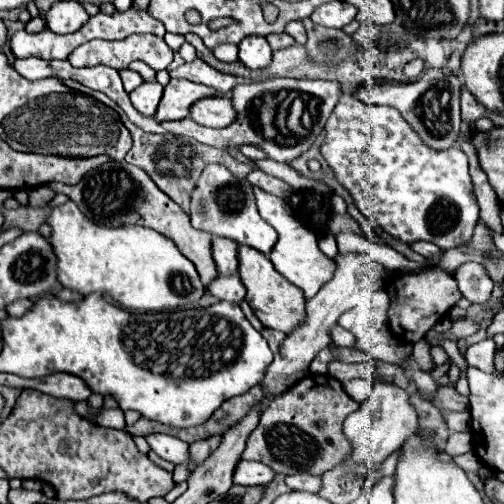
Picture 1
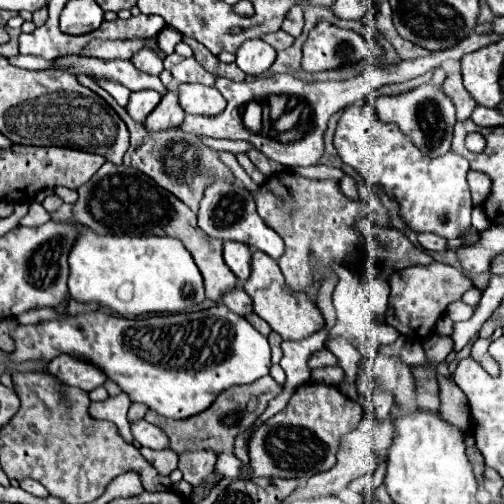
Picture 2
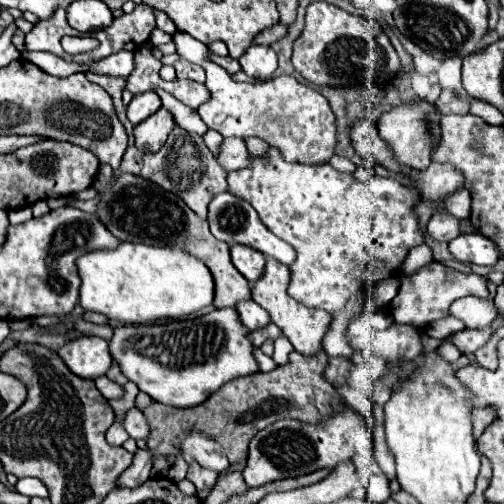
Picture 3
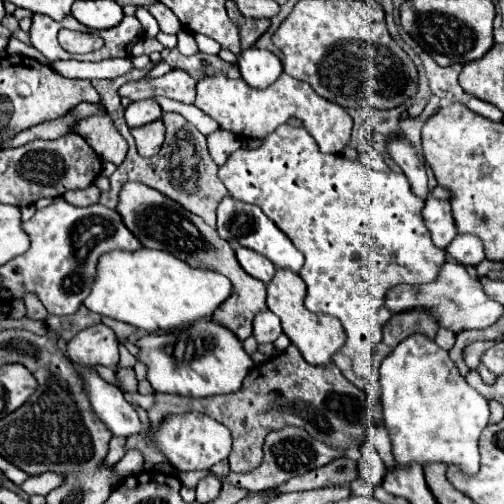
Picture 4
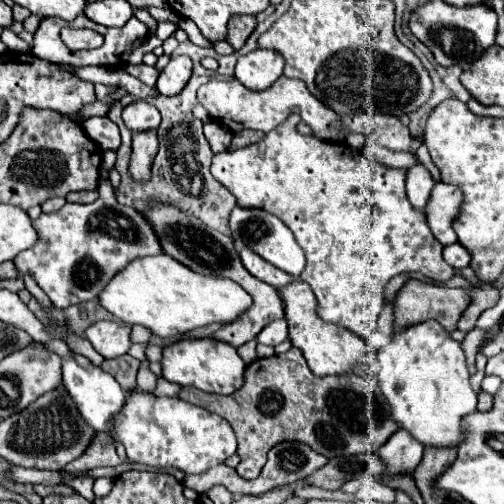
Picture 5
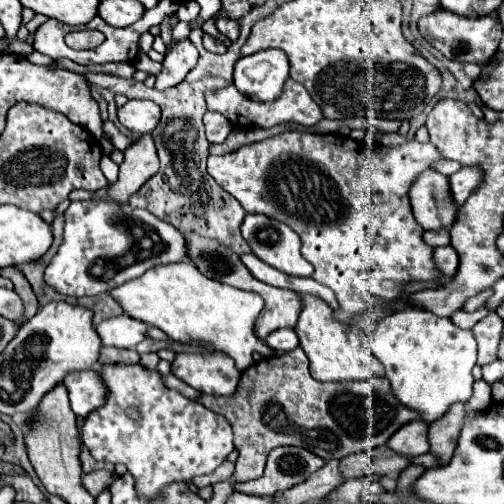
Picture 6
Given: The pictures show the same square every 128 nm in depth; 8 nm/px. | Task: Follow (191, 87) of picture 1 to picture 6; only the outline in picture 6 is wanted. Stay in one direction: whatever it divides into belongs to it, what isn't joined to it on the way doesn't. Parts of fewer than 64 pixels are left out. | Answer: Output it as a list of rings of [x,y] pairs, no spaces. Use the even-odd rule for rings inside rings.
[[[142,134],[132,146],[124,150],[124,162],[120,164],[120,178],[108,186],[108,198],[126,204],[128,198],[158,172],[158,154],[150,134]]]

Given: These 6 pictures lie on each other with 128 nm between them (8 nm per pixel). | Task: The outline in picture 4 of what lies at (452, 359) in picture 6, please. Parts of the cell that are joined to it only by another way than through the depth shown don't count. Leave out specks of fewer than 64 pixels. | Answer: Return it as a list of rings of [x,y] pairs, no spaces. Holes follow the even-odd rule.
[[[412,334],[402,340],[380,364],[380,386],[382,386],[382,408],[384,424],[392,440],[392,452],[400,464],[428,464],[446,462],[458,464],[466,474],[476,474],[480,468],[478,438],[488,424],[488,402],[476,390],[472,390],[466,378],[458,372],[448,352],[442,350],[434,340],[424,334]]]

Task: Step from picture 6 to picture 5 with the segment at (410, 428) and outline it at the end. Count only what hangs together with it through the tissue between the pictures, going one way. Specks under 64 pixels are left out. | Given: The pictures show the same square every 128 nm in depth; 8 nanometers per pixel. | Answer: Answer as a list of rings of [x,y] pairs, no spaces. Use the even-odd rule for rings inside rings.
[[[402,428],[390,436],[388,444],[378,450],[378,456],[388,464],[386,474],[402,474],[402,472],[414,472],[414,468],[422,460],[424,446],[418,440],[412,440],[408,432]]]

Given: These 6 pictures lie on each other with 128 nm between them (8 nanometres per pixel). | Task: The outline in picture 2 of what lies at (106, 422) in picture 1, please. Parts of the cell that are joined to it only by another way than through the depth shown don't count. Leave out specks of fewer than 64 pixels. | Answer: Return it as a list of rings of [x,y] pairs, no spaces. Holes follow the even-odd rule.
[[[120,392],[118,396],[112,396],[104,402],[92,402],[89,406],[89,412],[93,418],[114,422],[120,436],[126,442],[132,444],[134,438],[130,434],[130,424],[128,424],[128,418],[126,418],[130,404],[132,404],[132,400],[128,400],[128,394]]]

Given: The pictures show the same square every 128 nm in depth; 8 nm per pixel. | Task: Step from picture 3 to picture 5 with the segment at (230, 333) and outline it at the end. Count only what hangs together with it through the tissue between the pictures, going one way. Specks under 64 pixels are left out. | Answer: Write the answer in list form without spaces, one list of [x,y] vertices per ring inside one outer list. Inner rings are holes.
[[[212,338],[204,340],[182,340],[178,344],[170,344],[162,352],[162,376],[180,386],[194,386],[204,392],[214,394],[232,394],[242,386],[244,360],[236,354],[236,348]]]

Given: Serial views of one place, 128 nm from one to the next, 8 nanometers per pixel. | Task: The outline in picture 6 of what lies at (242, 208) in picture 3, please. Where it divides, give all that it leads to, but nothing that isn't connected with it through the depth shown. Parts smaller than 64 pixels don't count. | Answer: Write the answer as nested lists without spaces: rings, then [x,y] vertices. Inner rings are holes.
[[[246,214],[244,224],[242,224],[242,236],[250,244],[252,252],[262,262],[270,264],[272,268],[276,268],[284,274],[292,274],[292,276],[312,276],[312,264],[308,264],[308,260],[304,260],[302,252],[300,252],[302,240],[290,226],[286,226],[278,220],[272,220],[268,216],[262,216],[262,214]]]

